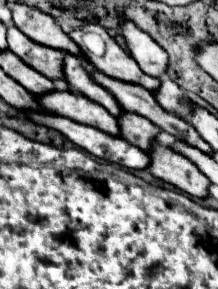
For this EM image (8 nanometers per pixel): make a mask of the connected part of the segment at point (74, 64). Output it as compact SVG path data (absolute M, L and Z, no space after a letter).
M64 52L64 62L62 62L62 72L64 72L64 80L70 88L78 90L80 94L84 94L86 98L90 98L92 102L98 102L100 106L104 106L112 116L118 116L122 110L118 106L118 102L114 100L114 96L110 92L106 92L100 84L96 84L88 70L84 68L84 64L80 62L80 58L76 58L70 52Z

